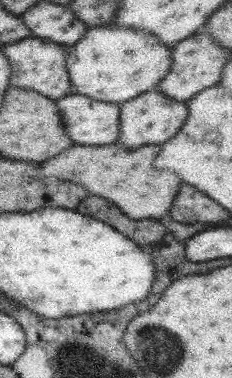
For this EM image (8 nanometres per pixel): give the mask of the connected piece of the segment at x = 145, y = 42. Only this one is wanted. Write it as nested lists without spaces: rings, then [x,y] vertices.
[[[117,26],[90,27],[75,45],[66,49],[65,68],[72,84],[72,93],[99,102],[121,104],[141,93],[153,91],[171,69],[170,46],[165,46],[145,30]]]

